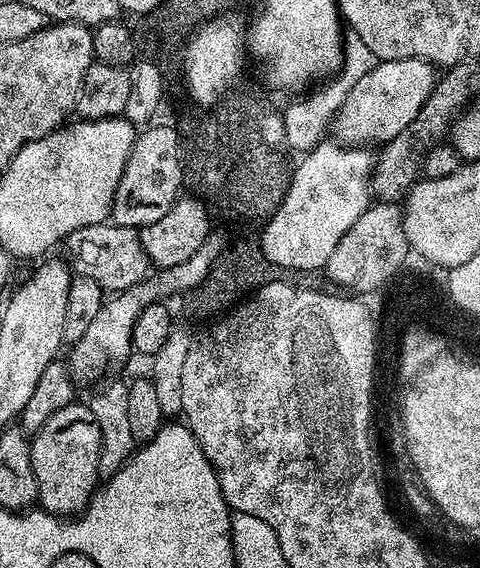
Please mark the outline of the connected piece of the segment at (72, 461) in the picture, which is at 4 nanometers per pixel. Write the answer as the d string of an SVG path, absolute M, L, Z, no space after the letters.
M74 403L55 411L55 415L51 415L47 423L43 423L41 430L32 434L29 450L35 479L39 483L37 499L40 508L49 513L56 513L58 517L69 517L80 513L93 498L99 485L97 464L101 450L101 436L99 435L99 423L95 423L95 415L89 410L88 404Z

